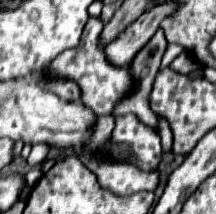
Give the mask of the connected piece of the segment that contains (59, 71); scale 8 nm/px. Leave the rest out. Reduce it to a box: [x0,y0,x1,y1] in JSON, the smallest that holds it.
[45,17,133,115]

